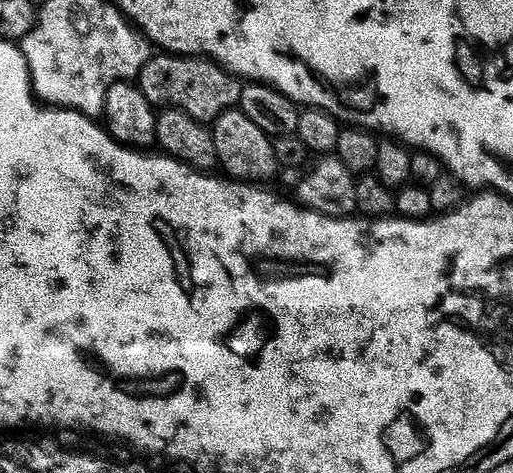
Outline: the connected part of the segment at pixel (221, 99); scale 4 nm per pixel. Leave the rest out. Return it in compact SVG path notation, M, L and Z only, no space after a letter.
M157 52L141 69L138 84L153 107L175 107L189 113L195 121L211 123L222 111L239 102L241 78L217 65L210 57L183 53Z

